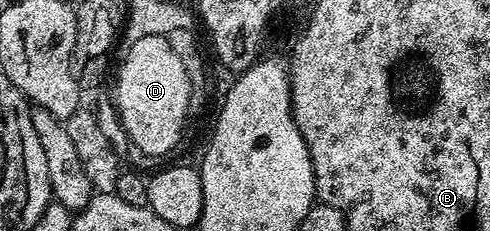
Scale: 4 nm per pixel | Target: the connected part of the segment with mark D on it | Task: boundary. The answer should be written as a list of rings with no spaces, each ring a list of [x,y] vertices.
[[[164,36],[139,38],[139,42],[128,45],[124,49],[125,61],[117,72],[117,96],[115,105],[122,125],[129,137],[130,145],[138,148],[145,156],[165,156],[181,140],[181,131],[185,128],[185,120],[189,116],[189,79],[183,62],[179,62],[179,54],[171,50],[171,42]]]

